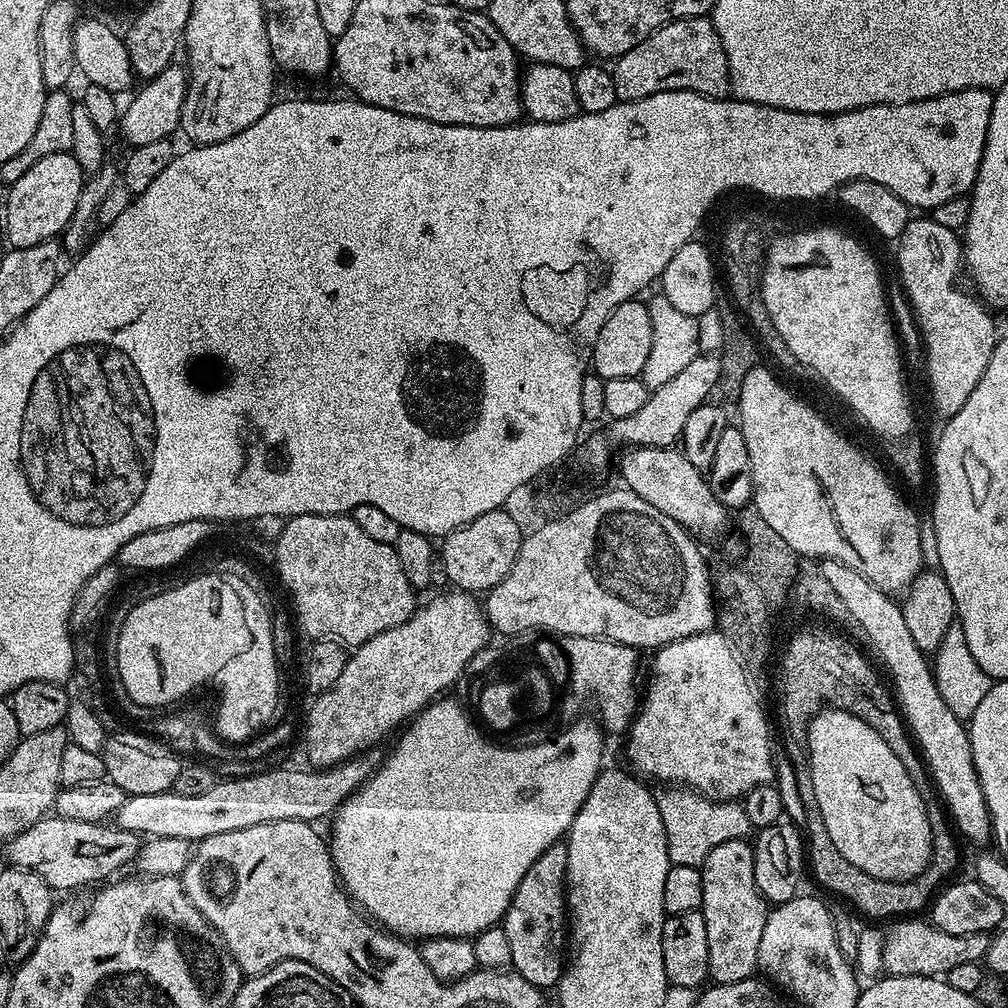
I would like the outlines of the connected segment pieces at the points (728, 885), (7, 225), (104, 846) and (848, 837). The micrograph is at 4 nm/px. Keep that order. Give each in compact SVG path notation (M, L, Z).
M747 839L714 846L700 868L706 942L710 942L709 977L718 984L749 979L757 971L759 943L766 927L770 905L754 882L753 845Z
M71 152L46 154L34 162L18 182L7 189L8 201L4 204L4 236L12 248L38 246L38 242L55 240L72 223L78 198L84 189L86 173Z
M48 814L34 822L29 829L22 830L7 841L7 863L37 872L53 890L80 888L83 884L94 883L95 880L104 882L115 877L119 868L126 867L128 863L131 865L135 861L141 845L141 837L111 823L70 822L70 818Z
M825 707L808 722L806 751L810 774L814 778L814 798L818 802L818 810L822 810L822 822L826 822L826 834L830 834L830 842L838 846L838 854L843 854L850 862L854 862L858 870L866 870L866 874L874 874L874 878L883 880L913 880L918 874L928 869L932 862L932 819L926 814L922 794L918 794L914 782L910 782L910 774L906 774L906 766L902 766L898 754L894 754L894 750L886 746L886 742L865 720L845 712L843 708Z

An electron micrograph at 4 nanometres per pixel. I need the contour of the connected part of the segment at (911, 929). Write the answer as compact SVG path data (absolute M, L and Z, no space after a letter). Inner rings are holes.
M904 918L893 923L892 929L887 929L884 945L882 946L882 969L889 976L931 976L933 978L943 977L950 970L963 963L974 963L983 961L988 949L989 933L979 932L978 934L946 934L946 930L936 927L935 924L924 918Z

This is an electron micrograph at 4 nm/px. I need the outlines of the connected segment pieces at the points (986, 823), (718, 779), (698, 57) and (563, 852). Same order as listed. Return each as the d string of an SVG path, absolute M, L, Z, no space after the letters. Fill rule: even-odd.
M821 559L819 564L818 575L829 589L838 592L852 615L854 624L860 628L863 639L868 639L873 650L880 652L884 659L884 664L892 675L891 687L894 689L898 711L918 745L918 751L951 823L958 829L961 837L964 835L976 844L984 844L987 840L989 843L993 839L992 819L974 767L972 744L968 740L965 721L960 721L963 719L943 701L935 684L933 665L929 657L922 650L918 650L918 646L914 646L914 634L910 634L910 629L906 626L903 607L897 601L895 604L892 601L895 599L889 593L874 586L850 565L840 560L825 559Z
M713 630L702 634L694 634L690 638L682 638L678 642L665 644L664 647L655 649L653 656L656 657L652 660L652 673L648 676L648 689L645 690L644 696L642 692L642 699L639 701L636 714L632 718L632 726L626 733L626 739L628 739L628 760L633 764L631 767L637 773L645 772L645 774L640 773L645 777L653 776L654 779L661 780L661 785L672 786L677 784L691 788L693 792L698 792L701 796L707 796L710 800L731 800L736 802L750 790L754 790L754 786L773 783L772 744L768 741L768 720L764 717L764 708L760 705L760 700L756 697L756 692L752 689L751 682L748 681L747 674L749 675L749 673L746 671L745 665L731 642L719 630Z
M692 16L689 20L672 20L666 26L654 30L634 50L626 50L626 54L615 57L610 71L614 78L614 90L617 101L641 100L650 94L659 92L697 92L709 96L712 100L722 100L729 95L732 83L728 77L726 50L722 50L722 42L714 30L708 16Z
M567 843L551 844L534 866L526 870L526 878L518 882L518 890L514 890L514 898L502 921L510 941L511 967L516 975L541 990L559 985L566 963L567 857Z

